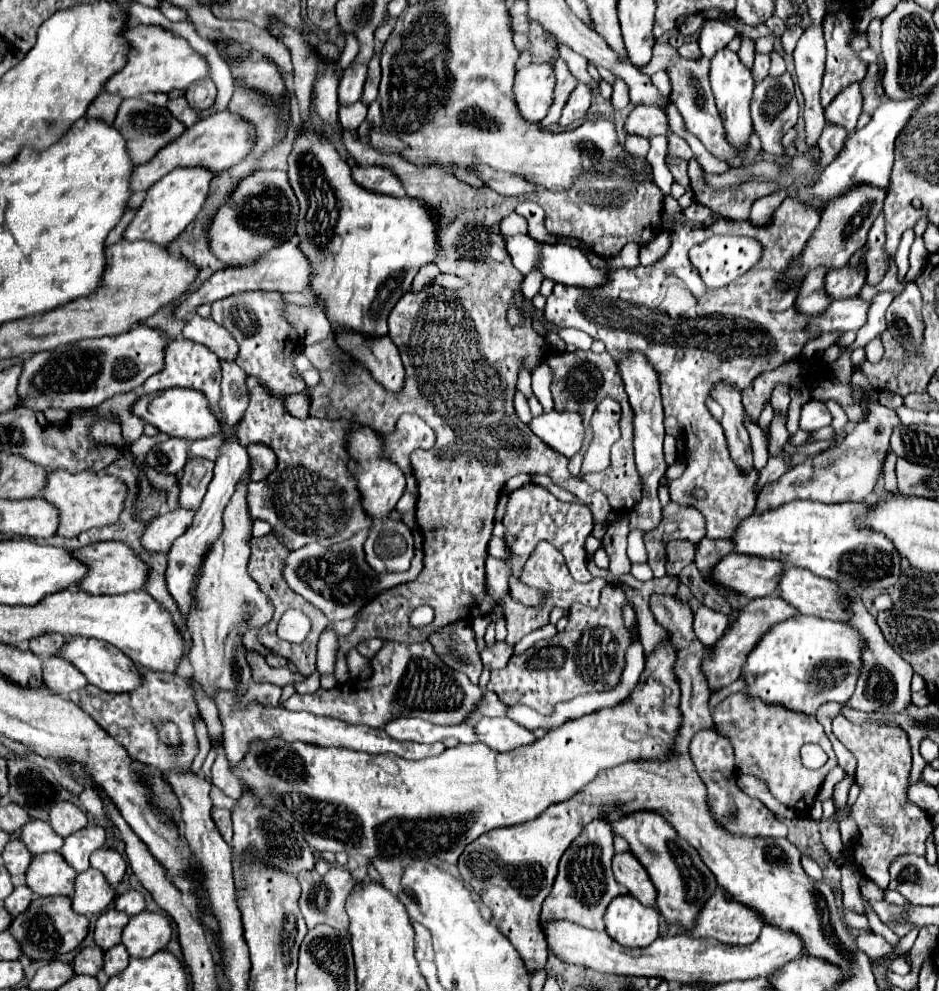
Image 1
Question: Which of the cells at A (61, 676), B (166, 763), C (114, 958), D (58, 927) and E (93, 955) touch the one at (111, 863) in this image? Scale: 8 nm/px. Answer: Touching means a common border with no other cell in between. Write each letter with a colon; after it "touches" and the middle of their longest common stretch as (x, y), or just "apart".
A: apart
B: apart
C: apart
D: apart
E: apart

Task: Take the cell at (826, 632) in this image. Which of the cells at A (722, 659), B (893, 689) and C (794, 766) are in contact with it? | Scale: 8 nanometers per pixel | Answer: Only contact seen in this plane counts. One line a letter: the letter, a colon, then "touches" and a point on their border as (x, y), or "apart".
A: touches (763, 637)
B: touches (862, 657)
C: touches (778, 704)

